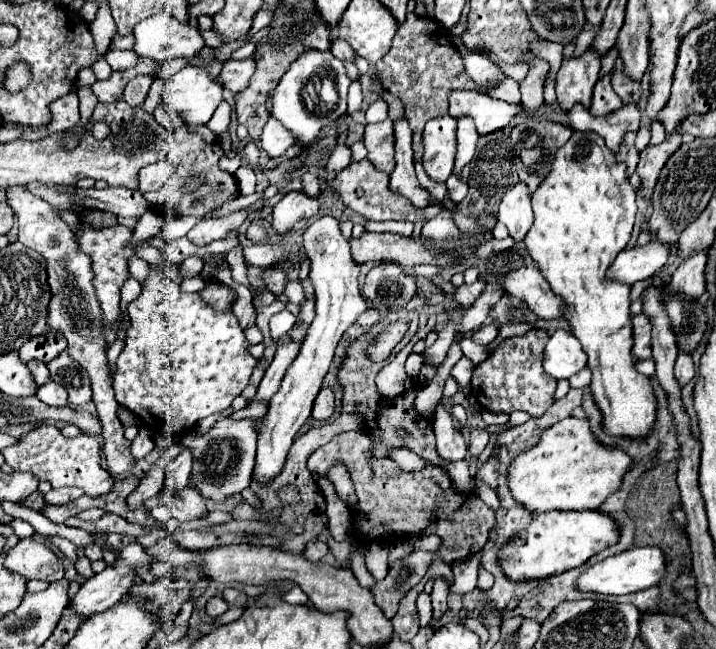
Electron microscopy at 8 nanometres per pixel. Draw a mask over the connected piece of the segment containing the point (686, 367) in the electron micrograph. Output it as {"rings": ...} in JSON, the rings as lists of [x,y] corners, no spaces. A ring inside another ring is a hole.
{"rings":[[[679,351],[679,357],[677,357],[675,363],[675,379],[677,379],[681,385],[685,385],[687,381],[693,379],[693,375],[695,375],[695,371],[693,371],[693,361],[691,361],[691,357],[689,357],[687,353]]]}

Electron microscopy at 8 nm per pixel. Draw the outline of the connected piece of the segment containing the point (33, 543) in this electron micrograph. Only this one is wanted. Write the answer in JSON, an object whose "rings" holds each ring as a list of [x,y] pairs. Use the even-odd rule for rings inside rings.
{"rings":[[[21,539],[5,559],[5,567],[13,573],[23,575],[25,579],[43,579],[59,581],[65,575],[61,557],[51,551],[49,545],[37,539]]]}

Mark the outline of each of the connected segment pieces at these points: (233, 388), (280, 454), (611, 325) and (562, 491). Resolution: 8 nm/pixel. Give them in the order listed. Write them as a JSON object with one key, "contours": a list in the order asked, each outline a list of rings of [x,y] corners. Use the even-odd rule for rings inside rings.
{"contours":[[[[169,265],[165,273],[159,273],[155,267],[151,267],[151,273],[143,283],[143,293],[127,307],[131,327],[127,329],[125,347],[117,359],[117,371],[113,379],[115,399],[119,405],[131,409],[149,427],[155,423],[167,423],[175,435],[193,429],[203,417],[231,407],[233,399],[249,385],[249,377],[257,363],[257,359],[247,353],[249,343],[235,315],[231,311],[215,311],[203,303],[199,295],[183,297],[179,285],[179,265]]],[[[323,215],[317,221],[313,221],[303,233],[303,247],[311,261],[309,279],[315,287],[315,319],[311,323],[311,329],[307,331],[307,337],[301,345],[299,355],[293,359],[293,363],[289,365],[283,377],[281,389],[271,399],[269,411],[261,425],[259,445],[257,445],[257,463],[253,471],[261,483],[267,483],[281,471],[291,443],[295,441],[301,425],[311,415],[311,405],[333,361],[333,353],[335,353],[335,347],[341,335],[351,323],[357,321],[357,317],[363,311],[367,311],[367,303],[361,297],[359,283],[357,283],[361,267],[359,263],[353,261],[349,253],[349,243],[339,229],[339,221],[333,219],[331,215]]],[[[573,131],[567,145],[555,151],[555,159],[547,179],[533,193],[533,211],[535,221],[527,231],[523,243],[527,245],[529,255],[539,265],[541,273],[549,281],[555,295],[563,297],[569,305],[565,319],[571,323],[573,335],[581,341],[583,351],[589,357],[589,369],[593,371],[591,391],[603,411],[603,425],[611,435],[627,437],[645,437],[655,421],[655,399],[651,383],[645,375],[637,373],[633,363],[637,361],[631,355],[631,313],[629,313],[629,285],[607,281],[605,271],[615,255],[629,243],[633,223],[635,223],[635,197],[637,191],[627,181],[625,163],[615,159],[615,153],[605,145],[605,139],[595,133]]],[[[567,417],[549,429],[545,429],[539,443],[527,451],[521,453],[509,467],[509,487],[513,497],[525,505],[533,513],[545,513],[545,511],[573,511],[573,509],[597,509],[607,495],[613,495],[619,491],[617,487],[623,485],[623,475],[631,469],[631,455],[627,455],[623,449],[615,445],[603,445],[595,439],[595,435],[589,429],[591,425],[587,419]]]]}

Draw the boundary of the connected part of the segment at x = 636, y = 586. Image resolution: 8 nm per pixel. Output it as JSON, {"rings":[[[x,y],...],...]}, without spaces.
{"rings":[[[631,547],[623,553],[611,555],[603,561],[595,563],[593,567],[589,567],[579,577],[577,587],[587,593],[627,595],[627,593],[635,593],[635,591],[657,585],[659,579],[663,579],[663,575],[665,575],[665,559],[663,559],[663,551],[659,551],[659,547]]]}

